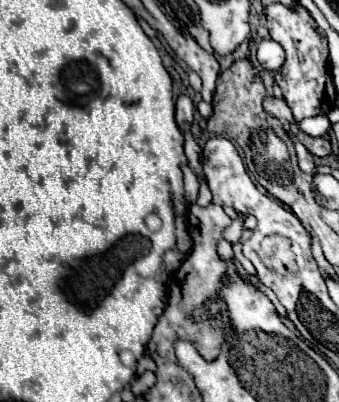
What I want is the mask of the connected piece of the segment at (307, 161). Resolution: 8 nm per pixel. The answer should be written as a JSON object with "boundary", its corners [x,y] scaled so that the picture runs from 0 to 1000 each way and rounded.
{"boundary":[[[867,338],[867,353],[873,353],[873,388],[879,388],[879,413],[903,428],[903,433],[920,433],[932,408],[926,408],[926,388],[897,368],[897,358],[879,353],[879,343]]]}

